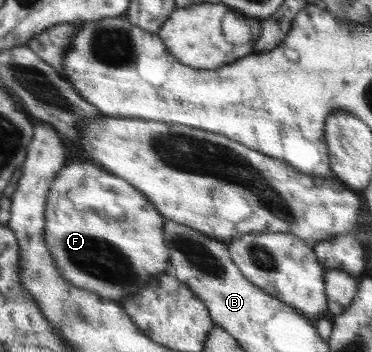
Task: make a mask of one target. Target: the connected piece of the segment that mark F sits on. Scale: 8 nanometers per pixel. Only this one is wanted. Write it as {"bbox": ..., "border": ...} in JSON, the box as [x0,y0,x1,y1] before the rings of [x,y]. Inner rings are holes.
{"bbox":[46,162,171,303],"border":[[[74,162],[60,169],[46,203],[46,243],[56,266],[72,286],[91,291],[104,300],[120,303],[137,295],[152,277],[171,273],[170,250],[164,242],[165,217],[144,194],[125,179],[89,162]],[[84,176],[92,176],[116,195],[124,219],[110,219],[106,213],[80,213],[68,199],[68,190],[78,188]]]}

